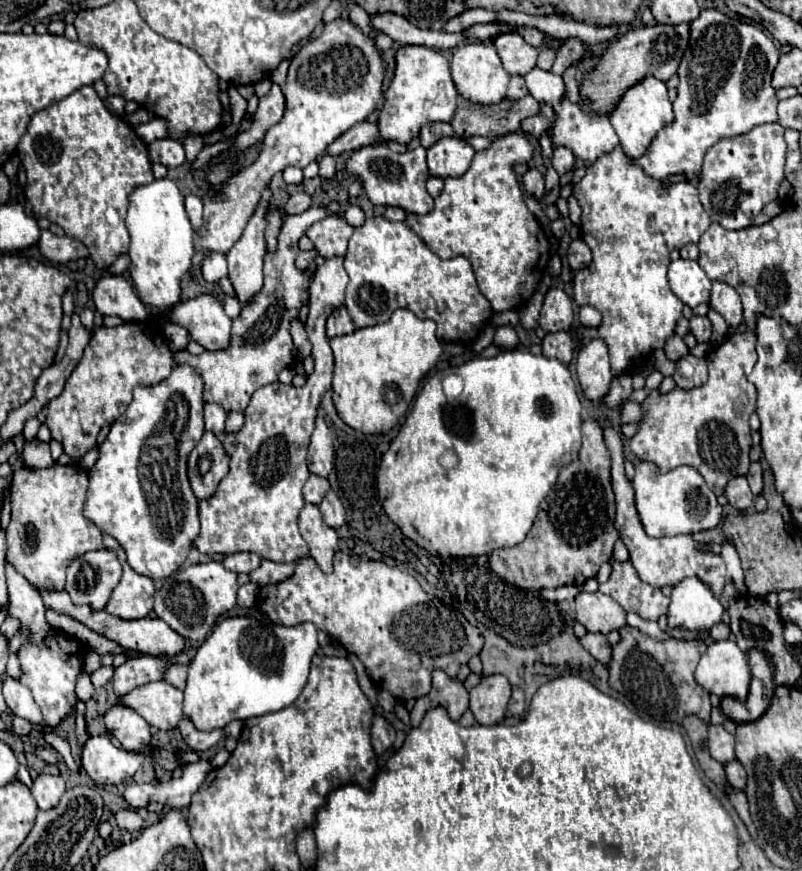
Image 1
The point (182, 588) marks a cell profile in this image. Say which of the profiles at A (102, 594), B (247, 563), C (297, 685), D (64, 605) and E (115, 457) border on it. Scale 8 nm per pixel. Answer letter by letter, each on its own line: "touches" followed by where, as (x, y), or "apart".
A: apart
B: touches (228, 569)
C: touches (213, 628)
D: touches (172, 628)
E: touches (170, 575)

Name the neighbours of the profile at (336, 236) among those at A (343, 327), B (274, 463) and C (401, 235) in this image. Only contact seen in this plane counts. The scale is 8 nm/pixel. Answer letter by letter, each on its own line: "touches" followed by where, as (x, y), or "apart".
A: apart
B: touches (332, 257)
C: touches (348, 241)

